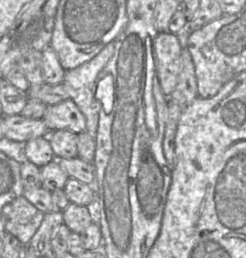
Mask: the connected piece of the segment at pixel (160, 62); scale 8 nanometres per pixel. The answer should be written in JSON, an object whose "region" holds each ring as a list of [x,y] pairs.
{"region":[[[172,32],[159,33],[153,42],[156,70],[163,93],[169,97],[181,72],[181,43]]]}

